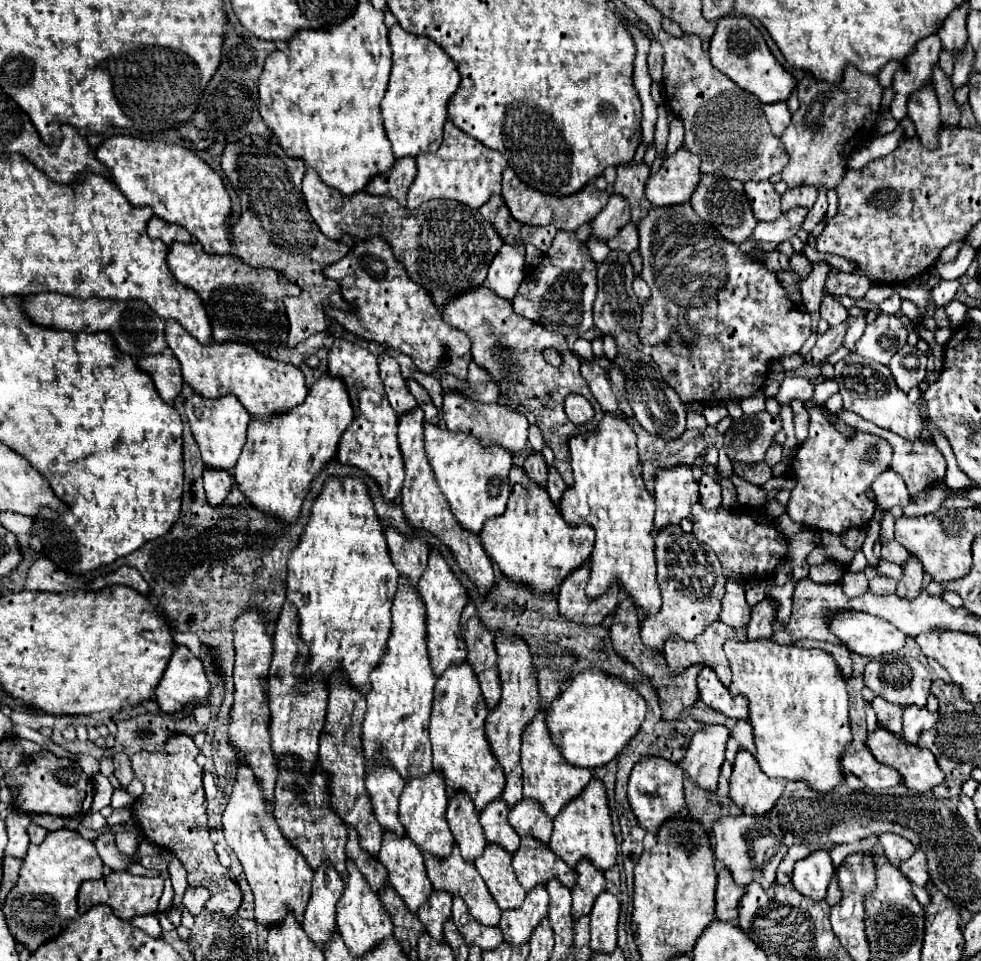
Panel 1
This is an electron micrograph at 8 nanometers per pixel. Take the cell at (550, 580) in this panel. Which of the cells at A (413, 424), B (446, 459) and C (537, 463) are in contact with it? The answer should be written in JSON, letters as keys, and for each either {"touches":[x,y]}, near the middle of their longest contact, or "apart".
{"A":{"touches":[483,548]},"B":{"touches":[506,500]},"C":{"touches":[533,479]}}

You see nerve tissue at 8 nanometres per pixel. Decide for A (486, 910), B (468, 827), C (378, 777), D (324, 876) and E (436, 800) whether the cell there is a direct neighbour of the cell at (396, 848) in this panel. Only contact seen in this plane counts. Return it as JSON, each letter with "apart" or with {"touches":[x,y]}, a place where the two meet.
{"A":{"touches":[426,871]},"B":"apart","C":{"touches":[394,833]},"D":"apart","E":{"touches":[415,843]}}

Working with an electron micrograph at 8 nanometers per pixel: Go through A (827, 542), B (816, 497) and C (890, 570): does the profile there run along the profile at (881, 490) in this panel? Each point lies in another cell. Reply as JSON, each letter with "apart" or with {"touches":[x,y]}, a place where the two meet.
{"A":"apart","B":{"touches":[878,475]},"C":"apart"}

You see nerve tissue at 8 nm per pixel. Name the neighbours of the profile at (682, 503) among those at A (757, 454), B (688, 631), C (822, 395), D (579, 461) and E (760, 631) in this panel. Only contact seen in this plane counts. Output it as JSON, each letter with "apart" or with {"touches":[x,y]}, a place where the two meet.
{"A":"apart","B":{"touches":[666,526]},"C":"apart","D":{"touches":[654,511]},"E":"apart"}

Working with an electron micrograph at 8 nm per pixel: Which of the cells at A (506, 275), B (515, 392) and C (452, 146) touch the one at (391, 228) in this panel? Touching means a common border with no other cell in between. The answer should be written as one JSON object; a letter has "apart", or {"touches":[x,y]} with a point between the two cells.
{"A":{"touches":[491,262]},"B":{"touches":[462,294]},"C":{"touches":[443,198]}}

